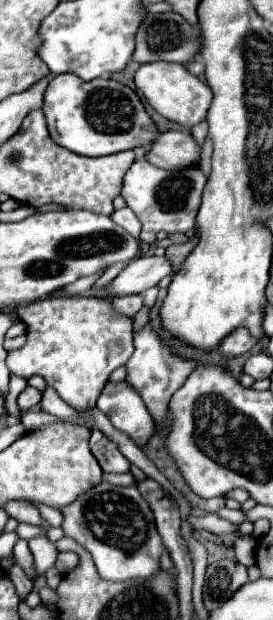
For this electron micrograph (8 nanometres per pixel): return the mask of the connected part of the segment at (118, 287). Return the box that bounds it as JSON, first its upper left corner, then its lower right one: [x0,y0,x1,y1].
[107,256,171,298]

